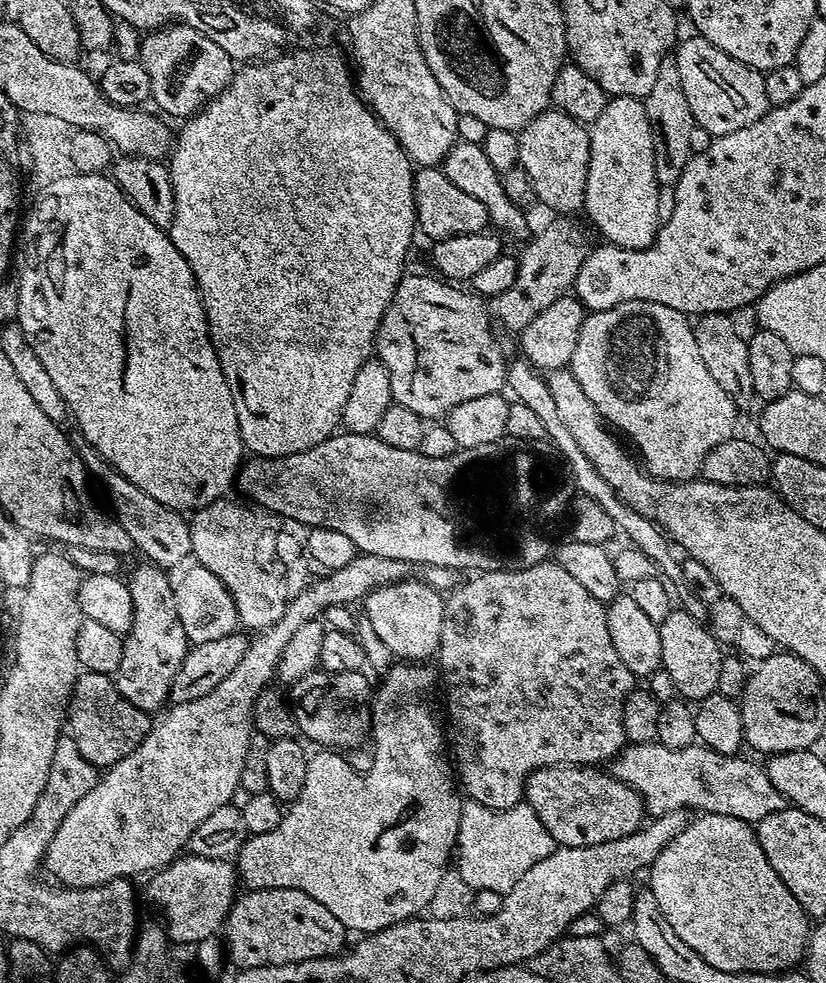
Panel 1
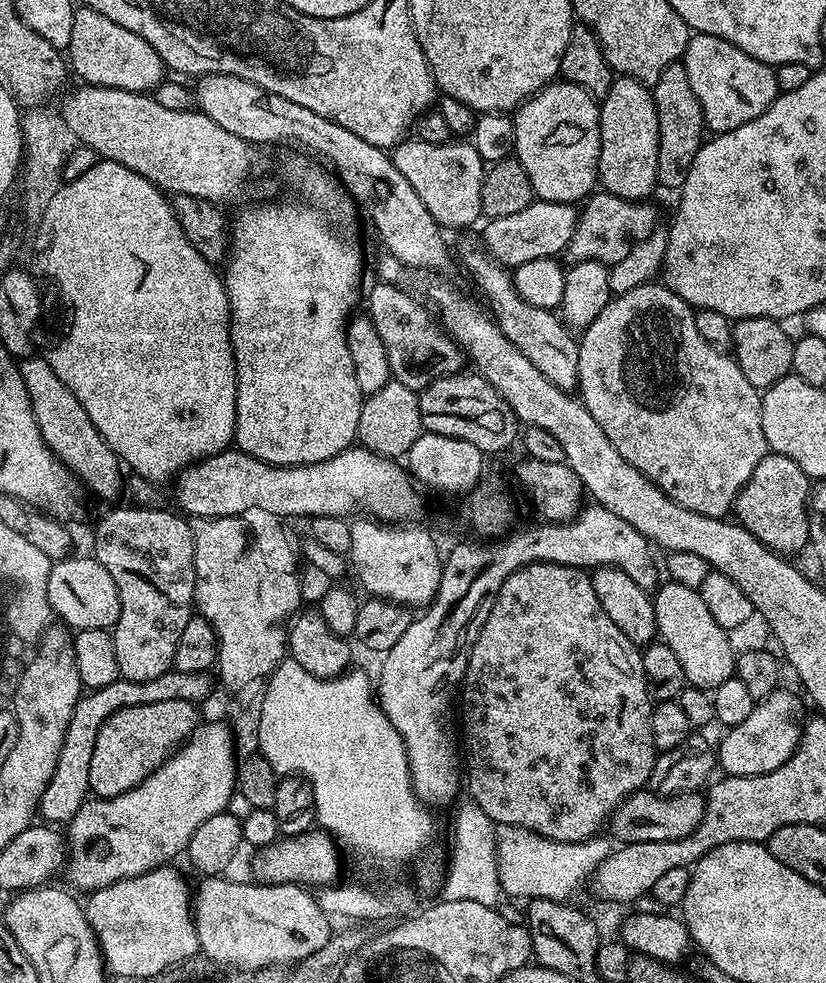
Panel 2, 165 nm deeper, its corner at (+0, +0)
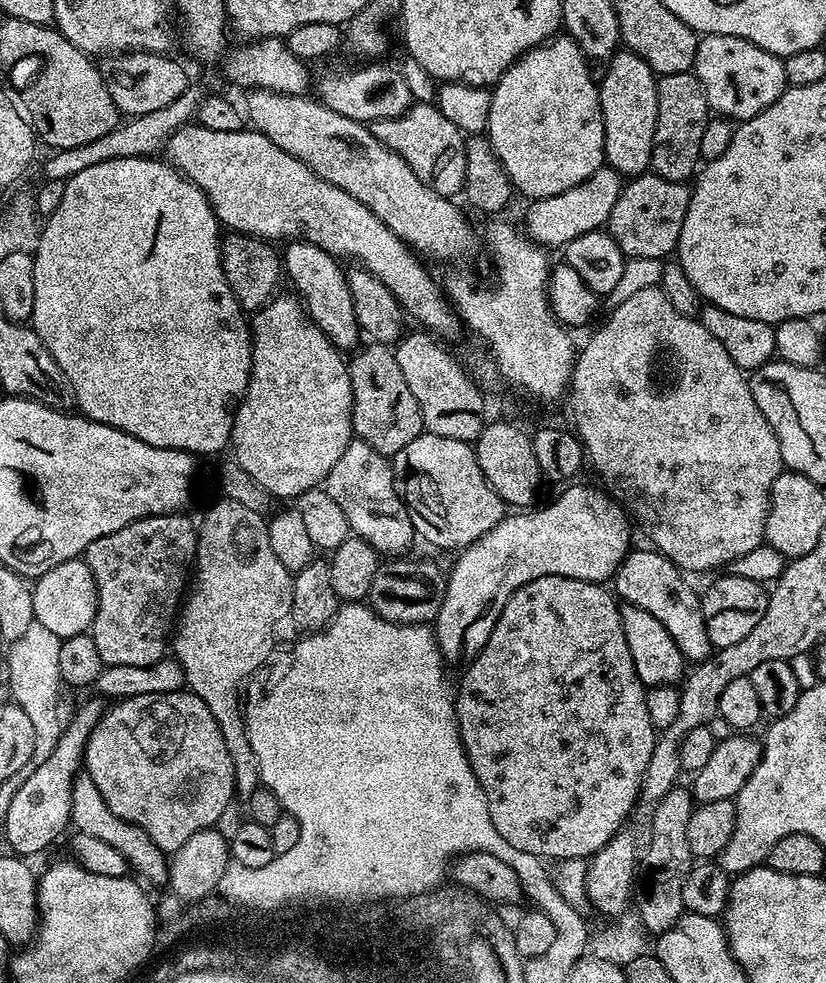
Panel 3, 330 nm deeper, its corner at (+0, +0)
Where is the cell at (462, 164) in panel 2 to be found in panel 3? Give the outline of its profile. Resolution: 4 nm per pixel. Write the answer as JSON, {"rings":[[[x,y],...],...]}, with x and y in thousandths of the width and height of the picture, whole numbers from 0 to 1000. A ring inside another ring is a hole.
{"rings":[[[500,105],[490,118],[471,122],[453,122],[449,123],[448,129],[453,140],[458,140],[458,144],[462,144],[469,151],[477,153],[477,157],[485,159],[492,169],[496,169],[496,173],[506,177],[510,185],[519,187],[531,199],[547,201],[553,198],[551,195],[556,196],[561,192],[564,181],[564,153],[562,152],[564,138],[554,132],[554,128],[550,128],[550,124],[545,124],[545,120],[540,120],[540,116],[533,114],[527,105]]]}

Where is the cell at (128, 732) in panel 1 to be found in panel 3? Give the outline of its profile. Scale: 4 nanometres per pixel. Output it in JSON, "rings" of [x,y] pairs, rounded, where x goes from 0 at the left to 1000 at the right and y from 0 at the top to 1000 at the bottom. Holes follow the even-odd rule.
{"rings":[[[231,702],[172,706],[136,717],[114,739],[99,774],[128,820],[177,844],[201,869],[213,867],[240,844],[262,842],[283,815],[286,792],[254,718]]]}

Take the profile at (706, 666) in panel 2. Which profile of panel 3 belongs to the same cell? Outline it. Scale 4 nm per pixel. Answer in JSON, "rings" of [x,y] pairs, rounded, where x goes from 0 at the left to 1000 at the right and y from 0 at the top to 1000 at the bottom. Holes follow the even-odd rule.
{"rings":[[[765,560],[755,567],[743,587],[745,605],[755,614],[766,614],[782,621],[782,625],[792,625],[792,629],[797,629],[797,633],[801,633],[801,637],[811,641],[811,649],[816,649],[821,661],[826,661],[829,672],[856,671],[864,658],[856,647],[849,607],[833,595],[834,587],[809,567],[793,560],[783,561]]]}

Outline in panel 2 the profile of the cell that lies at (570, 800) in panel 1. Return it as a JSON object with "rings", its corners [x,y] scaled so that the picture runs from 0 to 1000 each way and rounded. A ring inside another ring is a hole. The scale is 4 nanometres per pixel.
{"rings":[[[783,804],[769,806],[741,825],[740,854],[757,860],[772,857],[811,857],[821,852],[831,852],[840,848],[850,836],[852,815],[854,811],[846,805],[827,806],[820,810],[799,810],[794,806]]]}

